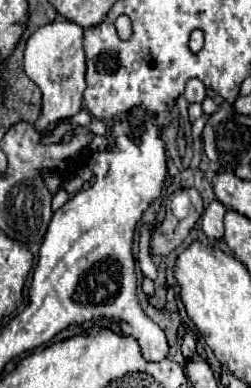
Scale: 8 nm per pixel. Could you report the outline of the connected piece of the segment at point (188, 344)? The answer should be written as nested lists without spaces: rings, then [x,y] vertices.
[[[190,330],[183,337],[181,350],[184,358],[197,357],[196,343]]]

